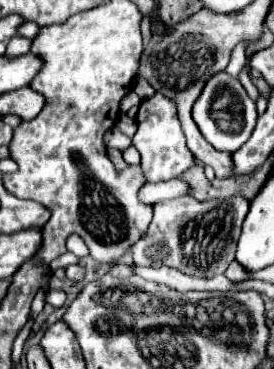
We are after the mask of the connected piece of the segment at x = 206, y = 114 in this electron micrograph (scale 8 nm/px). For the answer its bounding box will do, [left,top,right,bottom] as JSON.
[192,69,258,153]

